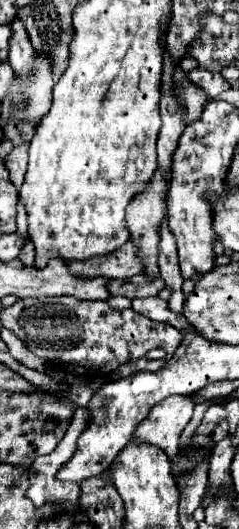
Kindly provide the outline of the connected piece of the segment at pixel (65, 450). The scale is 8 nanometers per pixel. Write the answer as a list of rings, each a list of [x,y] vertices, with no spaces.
[[[85,409],[75,411],[73,419],[69,423],[69,429],[61,443],[55,447],[53,453],[43,455],[41,459],[35,459],[33,467],[33,479],[29,485],[29,499],[35,503],[35,507],[41,507],[43,503],[79,503],[80,485],[72,481],[57,481],[57,471],[63,463],[73,457],[73,451],[77,449],[77,435],[81,435],[81,427],[85,427]]]

